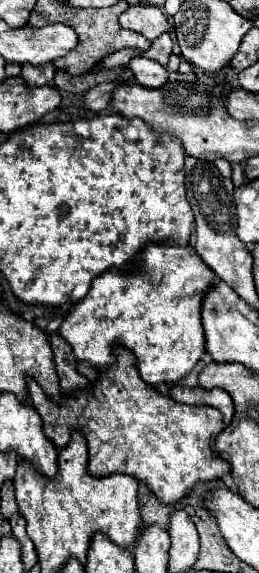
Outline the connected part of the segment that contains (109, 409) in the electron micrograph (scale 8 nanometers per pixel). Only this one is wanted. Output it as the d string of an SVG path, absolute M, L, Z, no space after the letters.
M116 347L116 353L118 353L116 363L110 369L102 371L98 381L92 383L90 389L82 389L72 397L62 397L64 403L60 405L50 403L40 385L34 379L28 379L30 401L42 417L42 429L48 441L56 445L56 449L64 449L70 443L74 431L82 433L84 439L88 441L88 457L90 457L88 473L92 477L108 477L114 473L132 475L136 481L146 483L148 489L158 497L158 501L166 505L186 499L196 483L218 481L226 473L230 473L230 465L218 455L214 455L210 449L214 447L214 439L218 437L218 433L224 429L222 413L208 405L192 407L176 403L170 397L164 397L162 393L158 393L154 387L146 385L140 379L132 353L128 353L124 347Z

